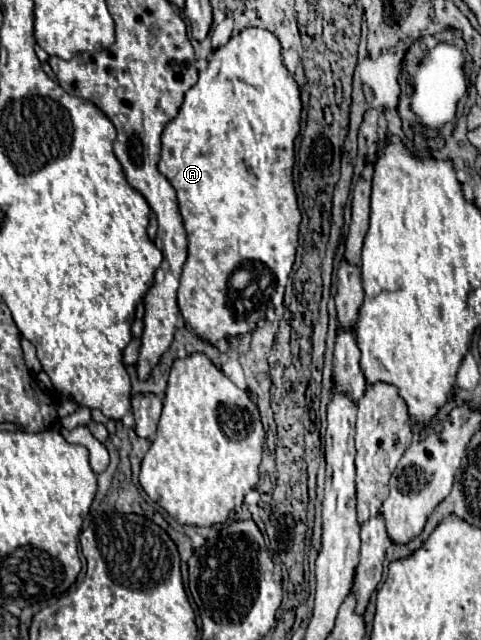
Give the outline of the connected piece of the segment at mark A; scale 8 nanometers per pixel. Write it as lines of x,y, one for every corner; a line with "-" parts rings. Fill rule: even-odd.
249,28
243,30
237,36
231,36
231,40
221,46
217,52
211,54
207,70
199,72
199,80
193,88
187,90
185,102
179,108
179,114
165,126
161,136
161,160
159,160
159,172
169,180
169,184
177,192
179,212
183,218
183,228
189,238
189,256
183,266
181,274
181,286
177,294
179,312
185,320
185,324
205,342
211,346
217,346
217,342
227,340
229,336
239,338
239,334
251,332
261,318
267,318
267,310
275,310
283,306
283,294
287,286
287,278
293,270
295,252
299,246
299,224
301,224
301,212
297,206
297,194
293,184
293,162
295,162
295,150
293,140
299,134
299,120
301,120
301,96
299,86
293,80
293,76
287,72
283,58
281,58
281,46
279,40
269,32
261,28

